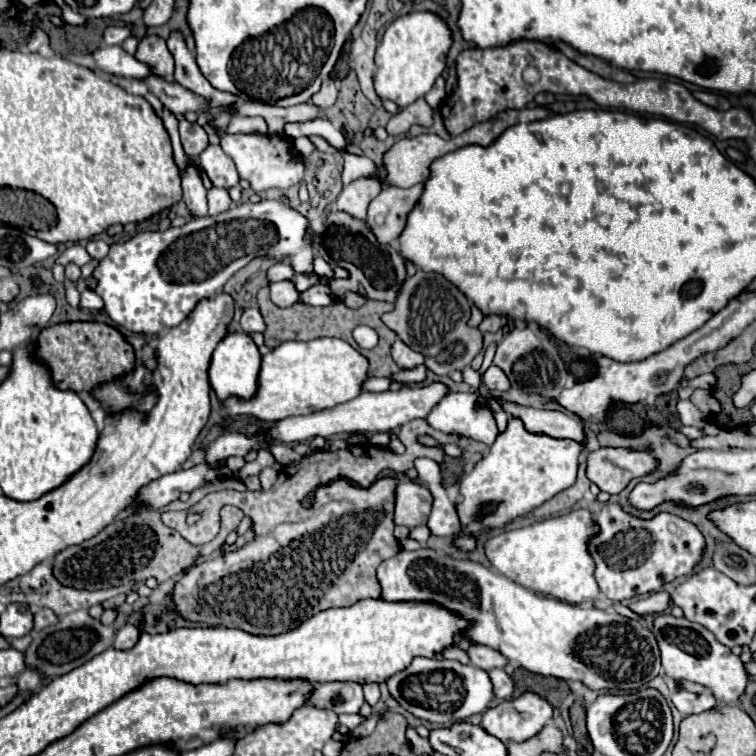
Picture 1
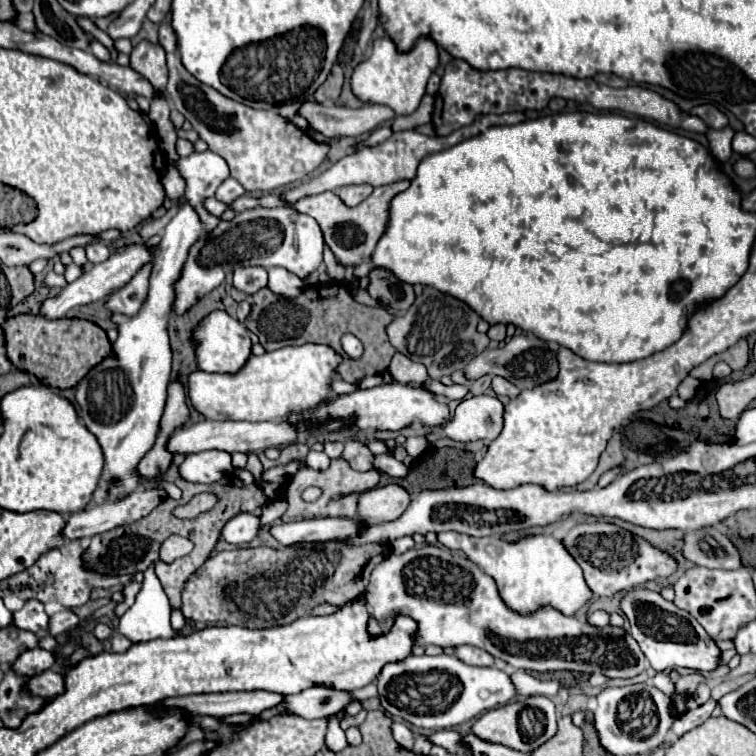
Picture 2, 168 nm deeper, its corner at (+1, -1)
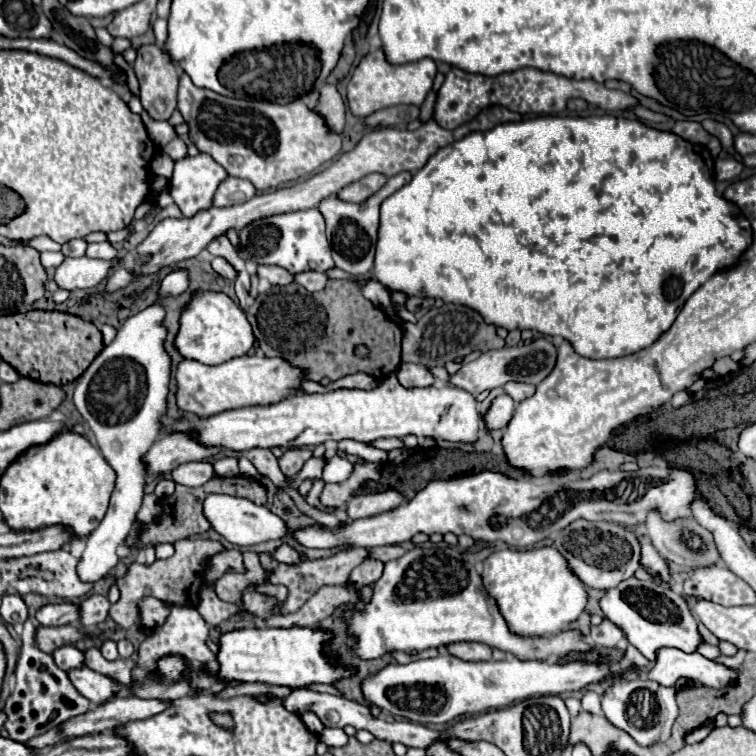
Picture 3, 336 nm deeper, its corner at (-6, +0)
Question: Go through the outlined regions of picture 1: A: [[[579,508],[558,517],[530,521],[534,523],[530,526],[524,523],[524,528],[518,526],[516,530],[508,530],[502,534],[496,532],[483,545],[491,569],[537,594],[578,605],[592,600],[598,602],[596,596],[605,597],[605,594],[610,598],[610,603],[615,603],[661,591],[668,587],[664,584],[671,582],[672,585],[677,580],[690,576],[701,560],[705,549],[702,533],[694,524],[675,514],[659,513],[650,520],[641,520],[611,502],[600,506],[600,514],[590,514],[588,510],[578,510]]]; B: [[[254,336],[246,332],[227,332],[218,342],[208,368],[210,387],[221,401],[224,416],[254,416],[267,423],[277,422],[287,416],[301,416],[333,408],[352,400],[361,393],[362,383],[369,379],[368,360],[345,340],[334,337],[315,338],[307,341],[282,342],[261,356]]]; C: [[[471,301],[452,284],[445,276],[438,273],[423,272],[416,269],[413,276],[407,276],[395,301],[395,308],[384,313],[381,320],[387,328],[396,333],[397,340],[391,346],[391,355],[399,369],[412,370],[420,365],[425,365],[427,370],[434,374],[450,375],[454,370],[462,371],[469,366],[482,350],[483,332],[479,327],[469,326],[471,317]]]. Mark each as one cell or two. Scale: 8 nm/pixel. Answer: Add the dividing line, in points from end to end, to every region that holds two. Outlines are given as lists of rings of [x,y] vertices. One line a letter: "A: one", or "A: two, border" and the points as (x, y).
A: two, border (595, 514), (598, 530), (588, 541), (587, 551), (593, 560), (593, 578), (602, 595)
B: two, border (261, 356), (257, 372), (257, 386), (254, 393), (247, 399), (230, 395), (221, 401)
C: two, border (397, 339), (401, 339), (417, 351), (424, 358), (425, 364)

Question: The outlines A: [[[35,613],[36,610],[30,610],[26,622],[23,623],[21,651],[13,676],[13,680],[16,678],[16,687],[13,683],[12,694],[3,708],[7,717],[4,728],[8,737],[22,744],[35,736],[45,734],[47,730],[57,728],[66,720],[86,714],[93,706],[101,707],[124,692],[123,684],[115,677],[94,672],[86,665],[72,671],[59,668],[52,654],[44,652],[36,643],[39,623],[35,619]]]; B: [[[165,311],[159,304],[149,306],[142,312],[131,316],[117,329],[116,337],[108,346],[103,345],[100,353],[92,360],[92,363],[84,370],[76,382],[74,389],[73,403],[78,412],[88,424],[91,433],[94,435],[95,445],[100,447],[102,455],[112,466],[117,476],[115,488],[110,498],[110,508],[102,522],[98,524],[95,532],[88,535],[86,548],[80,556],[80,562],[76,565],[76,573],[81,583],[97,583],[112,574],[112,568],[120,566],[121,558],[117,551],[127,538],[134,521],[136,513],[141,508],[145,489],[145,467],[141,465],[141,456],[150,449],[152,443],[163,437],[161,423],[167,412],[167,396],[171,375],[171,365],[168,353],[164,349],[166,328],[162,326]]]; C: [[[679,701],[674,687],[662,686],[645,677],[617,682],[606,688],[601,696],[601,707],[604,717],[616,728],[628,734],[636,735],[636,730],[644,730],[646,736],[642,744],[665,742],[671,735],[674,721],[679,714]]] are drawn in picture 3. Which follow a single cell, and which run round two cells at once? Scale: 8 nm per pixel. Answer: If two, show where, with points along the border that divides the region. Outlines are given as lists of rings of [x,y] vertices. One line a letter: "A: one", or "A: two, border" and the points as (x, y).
A: two, border (67, 671), (67, 675), (74, 686), (94, 705)
B: one
C: one

